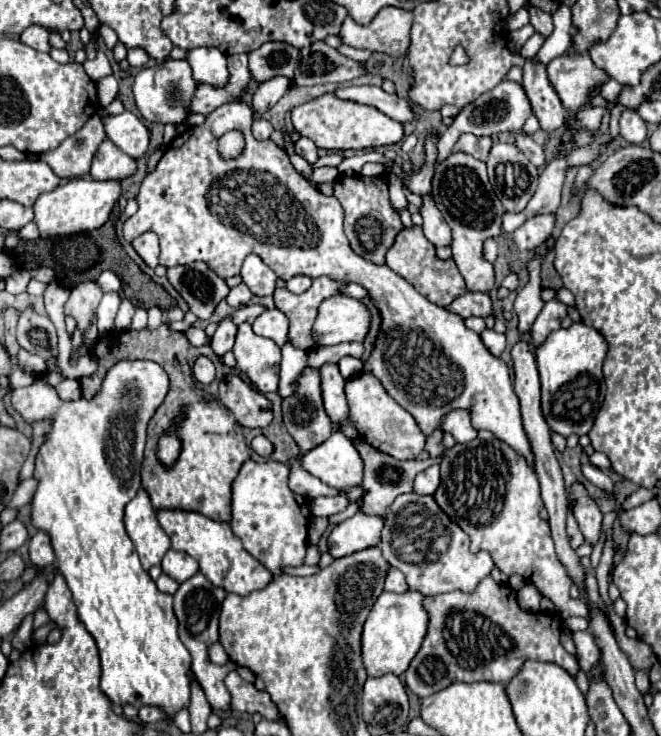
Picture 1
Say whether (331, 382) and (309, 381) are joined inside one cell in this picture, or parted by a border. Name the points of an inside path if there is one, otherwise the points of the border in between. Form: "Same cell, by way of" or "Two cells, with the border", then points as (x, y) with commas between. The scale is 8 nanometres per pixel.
Two cells, with the border (320, 371), (321, 393), (324, 410), (325, 413), (328, 414), (328, 418), (330, 418), (331, 423), (333, 423), (335, 427)

